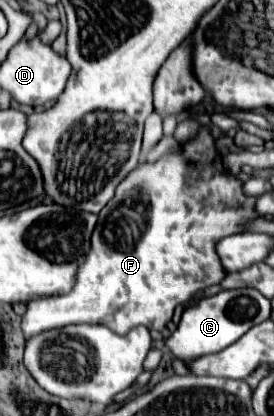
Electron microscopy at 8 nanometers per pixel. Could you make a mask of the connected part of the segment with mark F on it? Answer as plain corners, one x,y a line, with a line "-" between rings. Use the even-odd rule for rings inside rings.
206,128
184,144
180,152
164,156
156,164
138,166
128,174
128,180
120,182
108,208
98,214
98,224
90,238
90,252
76,272
74,288
68,294
38,298
28,304
22,316
24,338
28,340
40,332
70,324
104,324
116,334
126,334
134,326
146,326
168,334
166,324
174,308
190,300
198,290
218,284
224,278
226,270
214,252
216,240
242,232
242,224
258,216
254,212
254,200
254,196
244,196
242,182
226,172

